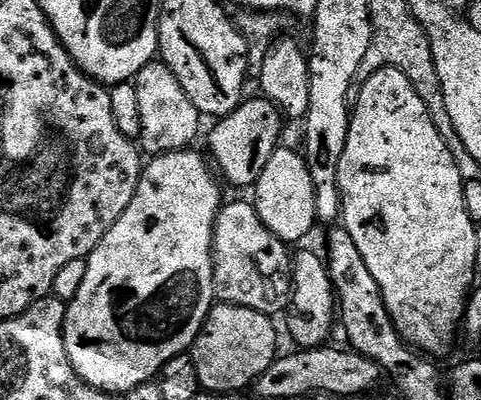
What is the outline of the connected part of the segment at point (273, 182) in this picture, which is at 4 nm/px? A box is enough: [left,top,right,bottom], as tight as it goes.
[253,149,317,245]

